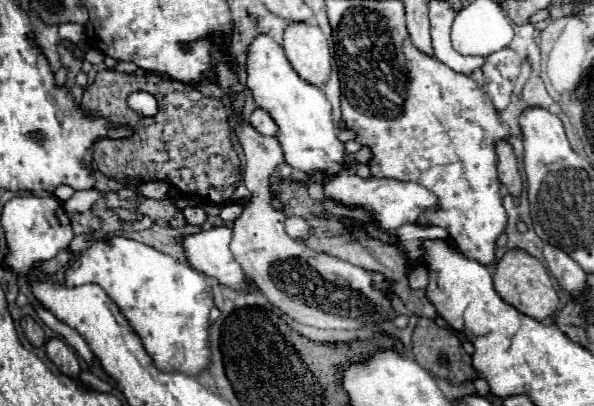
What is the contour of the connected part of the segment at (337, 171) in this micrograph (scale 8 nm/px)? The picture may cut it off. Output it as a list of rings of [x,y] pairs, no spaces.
[[[258,36],[248,48],[246,86],[252,90],[254,102],[276,120],[280,128],[276,138],[284,150],[286,164],[302,170],[308,176],[312,176],[314,172],[322,172],[324,176],[328,176],[328,180],[322,182],[326,198],[348,208],[364,208],[384,232],[392,232],[402,224],[416,224],[418,216],[424,210],[440,208],[436,196],[416,182],[400,182],[374,176],[360,178],[358,174],[348,174],[346,150],[344,142],[340,142],[336,136],[330,102],[326,100],[322,88],[304,82],[294,72],[284,54],[284,48],[276,44],[270,36]]]

